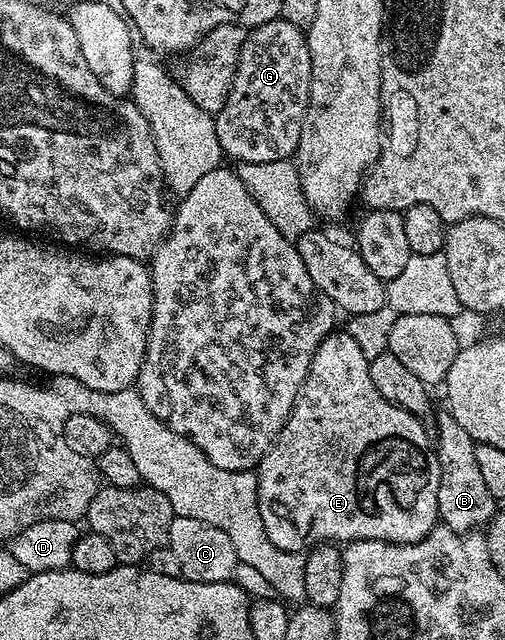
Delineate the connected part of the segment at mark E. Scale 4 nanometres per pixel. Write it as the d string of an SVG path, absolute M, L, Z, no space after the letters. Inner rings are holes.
M334 330L317 346L313 354L312 364L309 366L307 377L300 386L299 396L291 410L291 417L285 422L279 435L271 444L271 449L263 456L258 466L259 478L259 509L261 522L265 522L265 534L269 534L269 542L281 550L306 553L317 544L324 542L350 542L353 540L388 540L390 544L412 544L425 538L440 523L439 507L437 506L437 492L441 482L441 466L437 462L435 445L432 437L423 429L423 424L414 412L407 412L401 406L381 398L381 390L373 386L373 378L369 374L370 360L361 354L361 346L353 342L353 338L346 330Z

